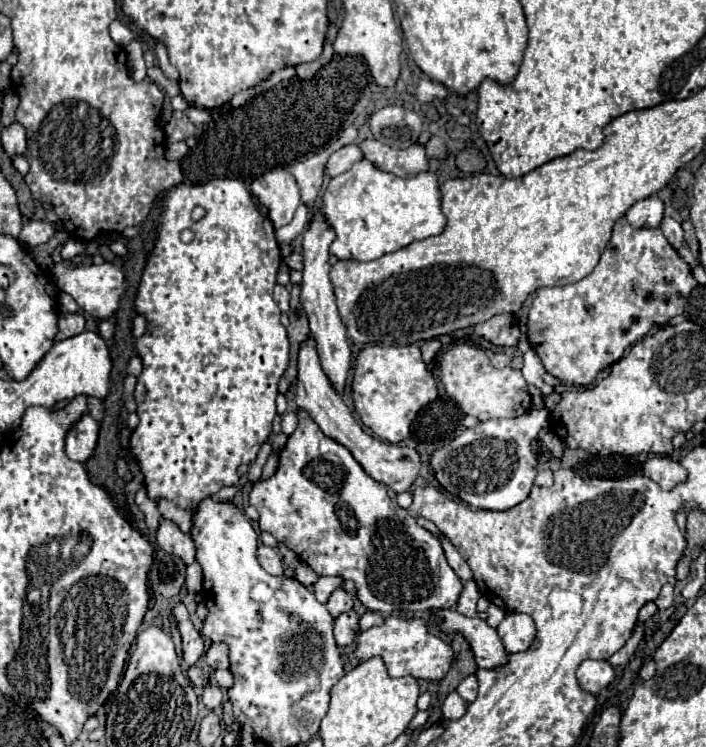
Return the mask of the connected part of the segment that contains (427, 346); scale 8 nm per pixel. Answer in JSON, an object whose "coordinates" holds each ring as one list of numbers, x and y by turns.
{"coordinates":[[436,338,434,340,426,340,426,342,422,342,420,350,422,350,422,360,426,364,430,364,436,358,438,350,440,350,440,340,436,340]]}

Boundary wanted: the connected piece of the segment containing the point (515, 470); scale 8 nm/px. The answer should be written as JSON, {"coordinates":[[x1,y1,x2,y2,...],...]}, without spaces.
{"coordinates":[[528,410,520,418,492,418,486,422,480,422,474,428,464,430,460,436,456,436,452,442,444,444,442,448,434,450,430,458,430,466,434,470,434,478,438,484,448,492,458,496,462,502,470,504,476,510,510,510,518,506,522,500,528,498,530,488,536,478,536,454,532,452,532,442,538,438,538,432,548,426,548,410]]}

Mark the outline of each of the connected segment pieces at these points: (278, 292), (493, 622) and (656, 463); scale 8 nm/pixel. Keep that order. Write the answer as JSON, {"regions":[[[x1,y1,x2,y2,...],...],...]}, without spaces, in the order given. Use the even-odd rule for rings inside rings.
{"regions":[[[276,284,276,288,274,288,274,302,280,306,282,312,288,312,288,300,290,300,290,294,288,294,286,286]],[[490,604,488,610,486,610,486,624,492,626,492,628,496,628,502,618,504,618,504,610,498,608,498,606,494,606,494,604]],[[654,456,642,464,642,476,652,478,664,490,670,490,686,480,686,470,680,466,680,462,668,456]]]}

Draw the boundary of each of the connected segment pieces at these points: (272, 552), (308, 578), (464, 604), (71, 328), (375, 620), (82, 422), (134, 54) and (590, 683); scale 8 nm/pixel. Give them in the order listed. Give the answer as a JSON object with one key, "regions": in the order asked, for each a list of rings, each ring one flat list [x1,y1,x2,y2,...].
{"regions":[[[262,544,258,548,258,562,268,574,274,574,274,576,282,576,284,574,282,556,280,556,280,552,276,548,270,548,270,546]],[[300,562,300,564,296,566,294,578,296,578,300,584,304,584,304,586,312,586,312,584,318,580,316,572,312,572,312,568,308,568,308,564,304,564,304,562]],[[468,580,464,582,464,588,462,588,462,594,458,598,458,604,456,604,456,610,468,618,476,616,476,602,480,598,480,592,478,592,478,586,474,580]],[[60,314,58,318,58,334,56,340,66,340,84,332,84,316,82,314]],[[366,612,362,618,360,618,360,628,362,630,368,630,368,628,372,628,372,626,380,626,384,622,384,618,378,614,378,612]],[[84,412,84,416,80,416,80,420,72,424,72,428,66,434,66,454,72,460,86,462,96,448,96,440,98,440,98,422,88,412]],[[134,40,126,46,126,52,128,52,128,68,130,68,130,74,132,74,132,80,140,82,146,78,146,64,144,64,144,58,142,58,142,48,140,44]],[[584,660,576,670,576,678,584,692,598,696,614,680,614,668,604,660]]]}

